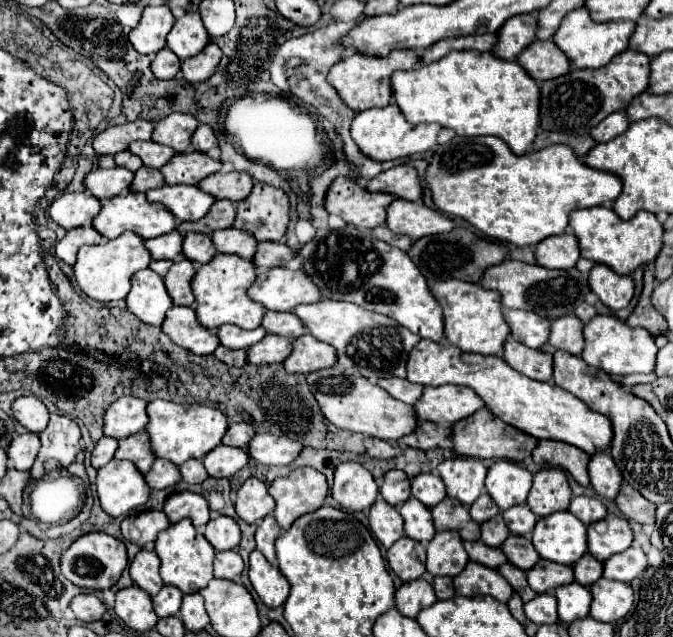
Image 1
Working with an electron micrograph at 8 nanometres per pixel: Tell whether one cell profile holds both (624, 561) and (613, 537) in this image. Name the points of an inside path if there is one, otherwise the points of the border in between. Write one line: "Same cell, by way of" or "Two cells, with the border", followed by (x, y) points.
Two cells, with the border (604, 563), (605, 560), (607, 560), (607, 558), (610, 558), (613, 554), (623, 552), (623, 550), (627, 550), (627, 548), (630, 548), (633, 544)

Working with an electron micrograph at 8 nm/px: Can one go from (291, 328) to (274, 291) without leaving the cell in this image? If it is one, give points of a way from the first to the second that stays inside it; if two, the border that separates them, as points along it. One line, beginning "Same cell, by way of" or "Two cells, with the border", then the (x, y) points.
Two cells, with the border (266, 311), (293, 311)

